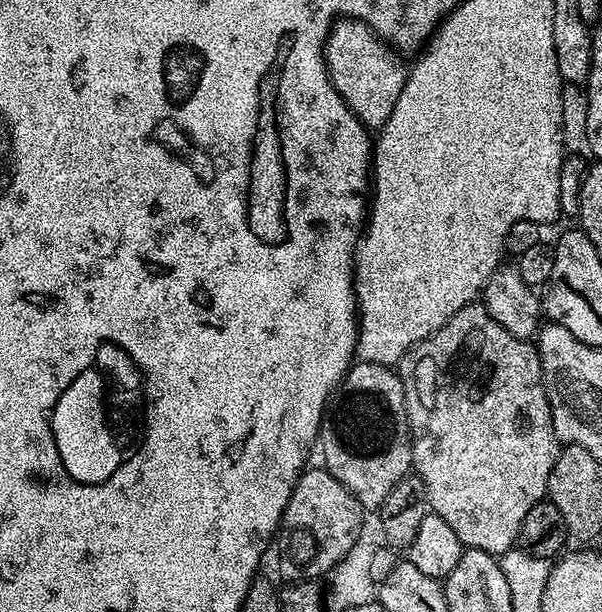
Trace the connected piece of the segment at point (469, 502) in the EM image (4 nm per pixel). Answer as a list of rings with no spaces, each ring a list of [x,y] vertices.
[[[471,303],[465,305],[460,311],[456,311],[428,339],[424,339],[418,345],[413,345],[398,362],[396,372],[404,389],[406,418],[410,424],[412,469],[424,483],[429,512],[440,515],[440,519],[444,519],[444,523],[448,523],[448,527],[456,531],[456,535],[465,548],[479,549],[495,555],[501,555],[515,548],[519,544],[518,536],[520,527],[524,523],[524,515],[528,515],[528,511],[532,511],[532,507],[536,507],[536,503],[547,496],[549,472],[552,471],[560,450],[560,442],[552,423],[550,397],[546,394],[546,386],[542,384],[542,368],[537,344],[512,335],[489,314],[485,304]]]

